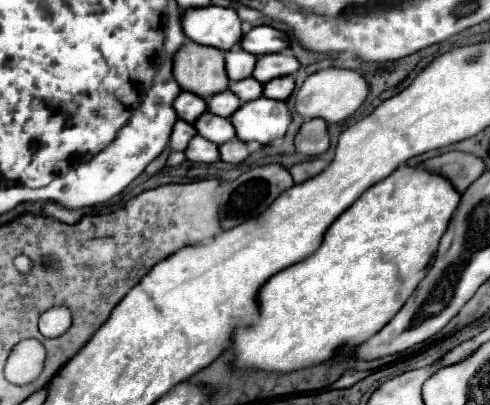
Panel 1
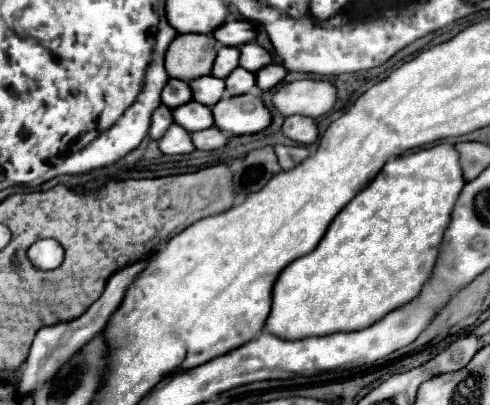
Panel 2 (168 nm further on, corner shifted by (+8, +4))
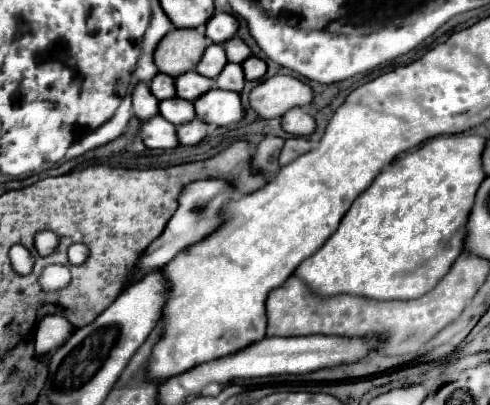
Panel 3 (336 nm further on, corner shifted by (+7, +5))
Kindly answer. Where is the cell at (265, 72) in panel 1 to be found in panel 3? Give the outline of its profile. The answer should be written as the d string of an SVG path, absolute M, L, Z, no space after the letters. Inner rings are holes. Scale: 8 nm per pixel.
M239 36L231 38L231 40L225 42L223 46L225 46L225 52L227 52L227 60L229 60L229 62L237 62L237 64L241 64L241 62L245 62L245 58L251 56L249 46L247 46Z

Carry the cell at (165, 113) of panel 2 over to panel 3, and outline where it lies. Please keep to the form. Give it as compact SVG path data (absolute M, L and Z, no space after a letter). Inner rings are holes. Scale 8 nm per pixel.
M137 84L137 88L133 90L133 112L139 120L149 120L153 116L159 114L157 110L157 98L153 98L151 90L147 84Z

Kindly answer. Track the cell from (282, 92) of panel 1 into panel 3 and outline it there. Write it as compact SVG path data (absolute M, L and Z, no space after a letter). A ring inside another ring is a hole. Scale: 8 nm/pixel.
M251 56L251 58L247 58L243 62L243 70L245 70L247 80L261 80L265 76L265 72L267 72L267 64L263 60Z

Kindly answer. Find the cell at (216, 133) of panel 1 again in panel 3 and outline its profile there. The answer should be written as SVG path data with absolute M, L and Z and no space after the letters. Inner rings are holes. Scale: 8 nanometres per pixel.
M181 98L161 100L159 112L161 112L161 116L165 116L175 126L181 126L183 122L191 122L191 120L197 118L197 114L193 112L193 102L181 100Z

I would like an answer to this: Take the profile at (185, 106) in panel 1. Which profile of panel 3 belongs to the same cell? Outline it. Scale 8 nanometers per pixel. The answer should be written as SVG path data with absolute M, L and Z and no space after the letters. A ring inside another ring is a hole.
M157 74L151 82L151 92L157 100L167 100L167 98L175 98L175 88L173 88L173 78L169 78L167 74Z

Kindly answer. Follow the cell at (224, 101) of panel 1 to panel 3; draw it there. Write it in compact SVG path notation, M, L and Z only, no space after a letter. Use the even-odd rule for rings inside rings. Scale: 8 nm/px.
M195 70L193 72L187 72L187 74L181 74L177 80L175 80L175 86L177 86L177 96L183 98L183 100L197 100L201 94L209 92L209 88L213 88L213 82L211 78L205 78L201 74L197 74Z

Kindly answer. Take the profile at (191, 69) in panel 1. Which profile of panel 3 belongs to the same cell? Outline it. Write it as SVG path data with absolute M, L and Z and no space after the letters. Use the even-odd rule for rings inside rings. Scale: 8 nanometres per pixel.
M183 28L171 30L155 50L155 64L159 72L177 78L189 70L195 70L201 54L207 48L205 28ZM167 64L167 66L163 66Z

